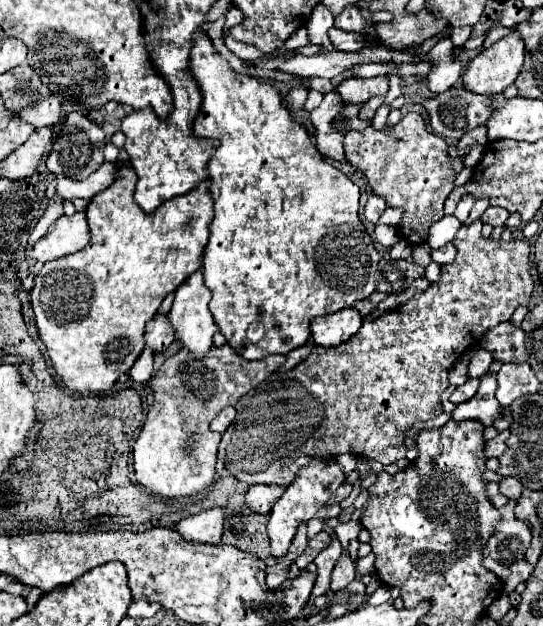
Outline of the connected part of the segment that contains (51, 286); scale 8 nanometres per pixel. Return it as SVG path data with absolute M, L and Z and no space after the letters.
M121 166L117 170L117 176L115 176L115 182L99 192L95 198L91 198L89 206L87 206L87 220L89 220L89 228L91 228L91 242L87 248L71 254L71 256L65 256L65 258L59 258L59 260L53 260L53 262L47 262L41 272L35 276L35 286L31 290L31 306L33 306L33 312L35 312L35 324L37 324L37 334L39 338L43 340L47 352L49 352L49 358L53 362L53 368L57 372L57 376L61 376L61 380L65 382L65 386L73 392L79 392L79 394L101 394L101 392L107 392L121 374L129 372L131 366L135 364L135 360L141 356L143 348L145 348L145 340L143 340L143 334L145 334L145 324L157 314L163 298L169 294L169 292L175 292L179 288L179 284L191 276L193 272L197 272L201 268L201 256L203 256L203 250L205 250L205 244L207 244L207 238L209 238L209 222L213 220L213 200L211 200L211 194L209 194L209 186L207 182L201 182L199 186L195 186L193 190L189 190L189 194L181 194L177 198L171 198L167 202L163 202L153 214L145 214L133 200L133 192L135 192L135 184L137 184L137 176L135 176L135 170L131 166Z

